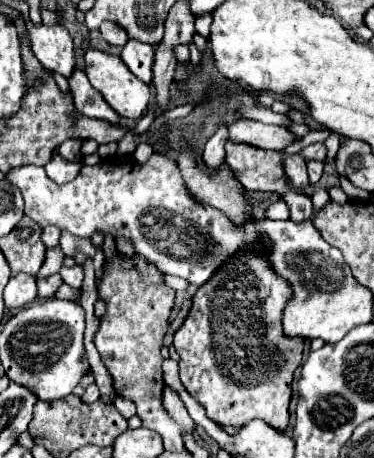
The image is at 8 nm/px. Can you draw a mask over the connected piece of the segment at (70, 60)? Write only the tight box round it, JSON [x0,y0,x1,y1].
[26,19,76,79]

